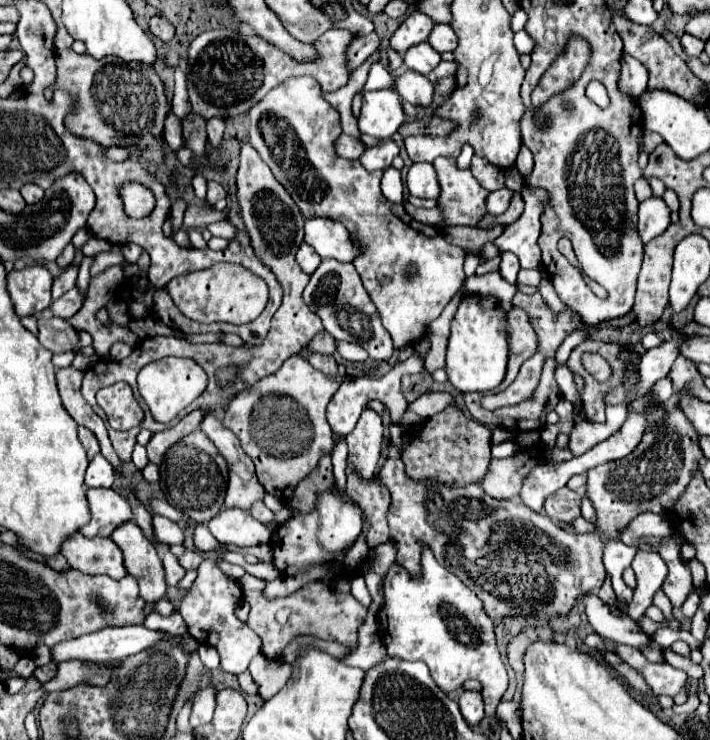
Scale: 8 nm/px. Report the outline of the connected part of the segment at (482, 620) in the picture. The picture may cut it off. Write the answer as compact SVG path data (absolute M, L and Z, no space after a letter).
M429 548L423 550L421 558L421 568L423 574L413 580L407 576L407 572L393 564L383 580L385 588L385 606L379 610L379 632L383 638L383 644L387 646L389 656L399 656L403 660L423 660L427 662L433 680L437 682L439 688L445 692L451 692L455 688L461 688L465 680L479 680L483 684L483 700L485 700L485 714L489 718L497 718L495 708L501 702L501 696L507 690L507 670L503 666L501 654L495 644L495 632L493 632L493 622L483 610L481 600L449 570L445 570L431 554Z

